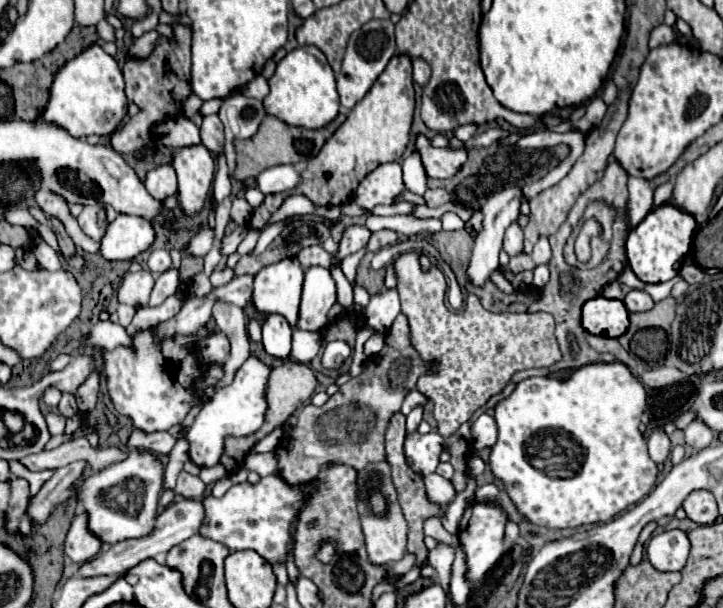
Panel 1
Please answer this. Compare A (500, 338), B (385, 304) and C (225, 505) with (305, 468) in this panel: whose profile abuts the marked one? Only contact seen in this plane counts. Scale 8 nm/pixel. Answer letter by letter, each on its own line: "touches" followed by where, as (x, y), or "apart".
A: touches (417, 350)
B: touches (391, 324)
C: touches (294, 483)

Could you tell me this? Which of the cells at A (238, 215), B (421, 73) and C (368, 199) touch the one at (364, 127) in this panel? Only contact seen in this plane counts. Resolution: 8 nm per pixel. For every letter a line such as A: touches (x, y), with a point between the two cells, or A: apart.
A: touches (248, 216)
B: touches (412, 70)
C: touches (371, 172)

